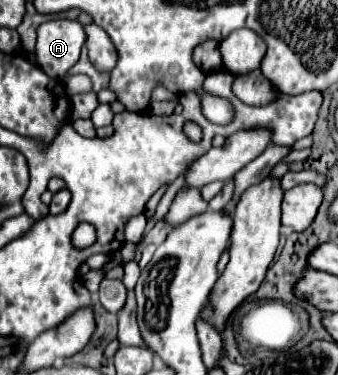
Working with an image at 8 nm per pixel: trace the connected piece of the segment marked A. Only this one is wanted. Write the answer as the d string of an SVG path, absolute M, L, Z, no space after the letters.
M49 20L49 22L43 22L37 28L37 50L35 50L37 64L41 66L41 70L49 78L61 80L67 74L67 70L79 60L85 38L87 38L85 28L77 20Z

